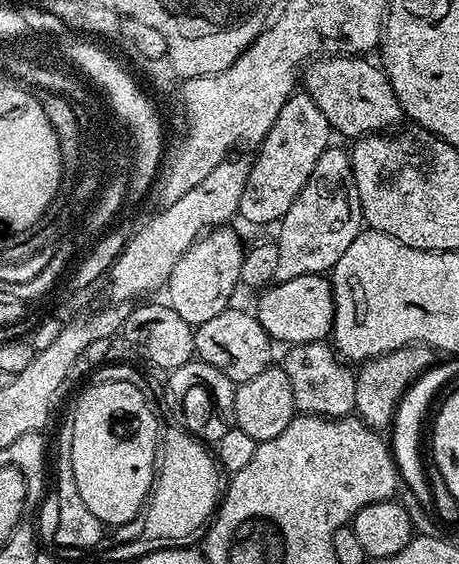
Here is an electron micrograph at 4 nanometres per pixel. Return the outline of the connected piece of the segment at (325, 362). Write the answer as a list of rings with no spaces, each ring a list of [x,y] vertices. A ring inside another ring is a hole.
[[[327,341],[293,346],[287,352],[280,365],[290,379],[295,406],[299,413],[343,418],[349,417],[355,411],[357,391],[355,371],[339,358]]]

